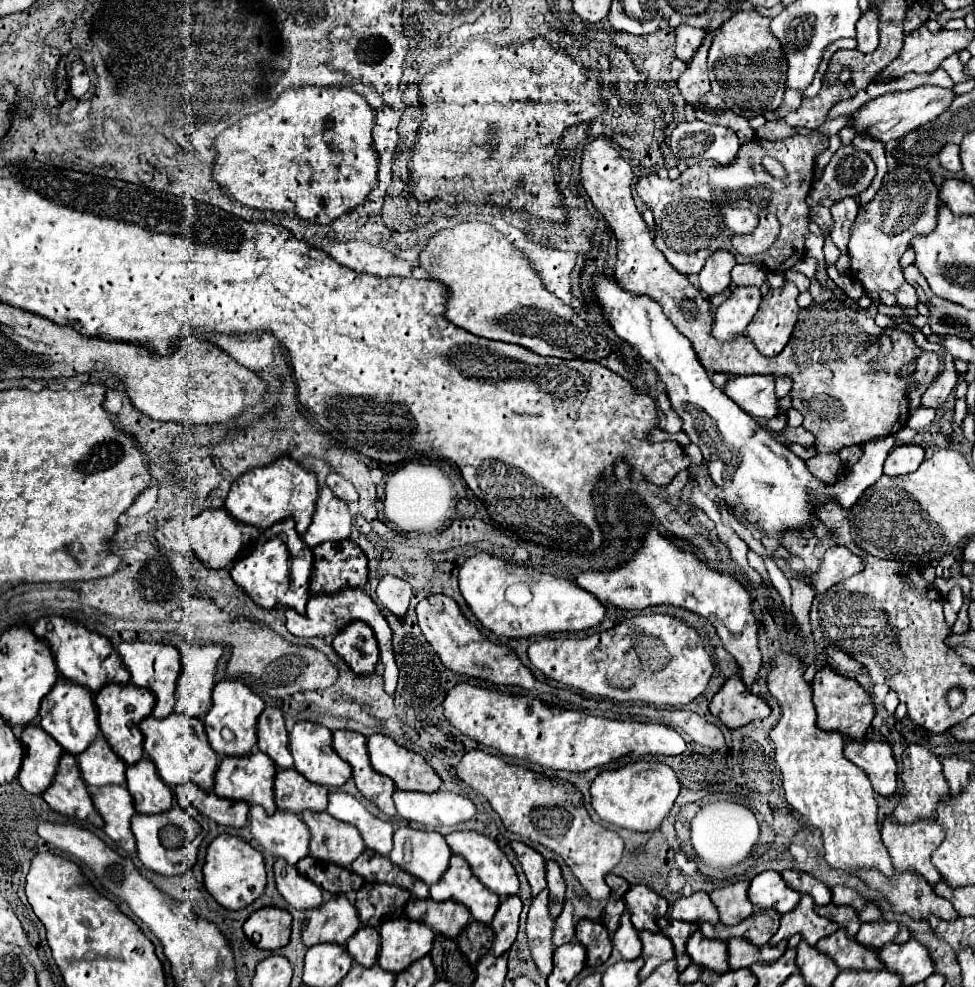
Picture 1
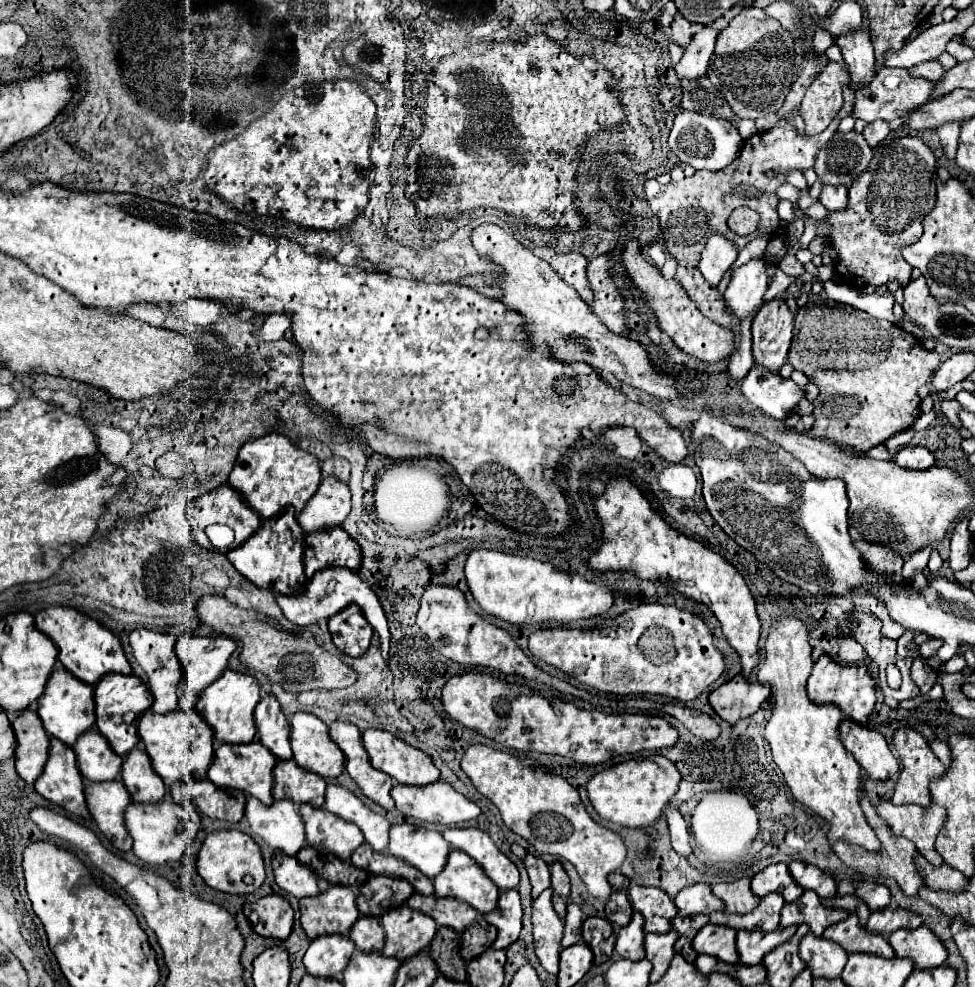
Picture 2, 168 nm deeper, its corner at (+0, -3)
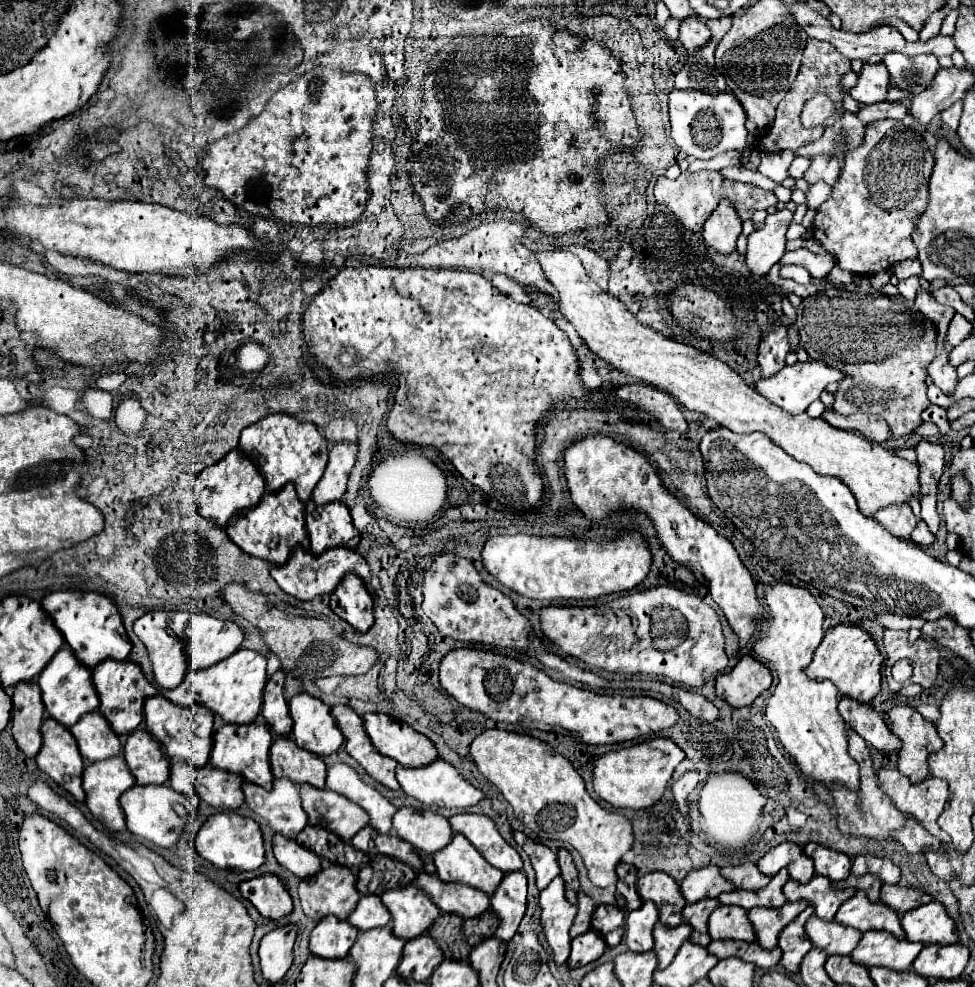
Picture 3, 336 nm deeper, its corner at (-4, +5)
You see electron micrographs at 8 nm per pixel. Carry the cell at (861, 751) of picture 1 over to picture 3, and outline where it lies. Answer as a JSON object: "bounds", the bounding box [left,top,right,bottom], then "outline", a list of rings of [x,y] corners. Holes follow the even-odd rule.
{"bounds":[839,698,901,754],"outline":[[[841,698],[839,714],[845,718],[851,730],[855,730],[867,744],[871,744],[881,754],[893,754],[901,750],[901,740],[889,730],[881,714],[877,714],[869,704]]]}

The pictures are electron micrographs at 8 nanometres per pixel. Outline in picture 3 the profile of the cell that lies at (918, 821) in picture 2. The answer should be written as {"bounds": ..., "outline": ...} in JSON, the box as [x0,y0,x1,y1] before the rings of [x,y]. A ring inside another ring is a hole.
{"bounds":[879,768,951,844],"outline":[[[883,768],[879,772],[879,786],[881,790],[891,798],[891,802],[895,804],[897,810],[901,810],[903,814],[909,814],[913,816],[927,832],[931,832],[941,844],[951,844],[951,838],[937,826],[937,818],[943,814],[943,808],[949,800],[949,790],[947,790],[947,784],[939,778],[933,778],[929,776],[927,780],[919,782],[919,784],[911,784],[907,778],[903,778],[895,768]]]}

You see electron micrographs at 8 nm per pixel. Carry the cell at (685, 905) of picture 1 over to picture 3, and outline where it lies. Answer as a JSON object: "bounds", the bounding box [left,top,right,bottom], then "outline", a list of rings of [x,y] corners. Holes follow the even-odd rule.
{"bounds":[681,866,735,902],"outline":[[[705,866],[701,870],[691,870],[681,882],[681,894],[685,900],[699,902],[705,898],[717,898],[723,892],[731,892],[735,886],[721,878],[717,866]]]}

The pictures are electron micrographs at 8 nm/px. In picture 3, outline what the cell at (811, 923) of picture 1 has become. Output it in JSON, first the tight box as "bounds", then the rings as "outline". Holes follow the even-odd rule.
{"bounds":[783,876,855,920],"outline":[[[815,876],[807,884],[797,884],[795,880],[789,880],[783,886],[783,894],[787,902],[799,902],[799,900],[809,902],[815,908],[817,918],[833,920],[839,906],[847,902],[855,894],[855,890],[853,888],[835,890],[827,878]]]}

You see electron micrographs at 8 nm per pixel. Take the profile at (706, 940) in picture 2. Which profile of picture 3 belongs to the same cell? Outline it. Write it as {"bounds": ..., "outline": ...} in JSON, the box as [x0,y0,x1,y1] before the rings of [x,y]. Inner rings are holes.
{"bounds":[709,906,755,942],"outline":[[[719,906],[709,916],[709,936],[711,940],[755,942],[755,932],[747,912],[739,906]]]}

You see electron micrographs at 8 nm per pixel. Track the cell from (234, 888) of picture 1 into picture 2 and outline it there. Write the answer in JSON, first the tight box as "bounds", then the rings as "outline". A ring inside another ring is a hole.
{"bounds":[197,830,265,896],"outline":[[[241,830],[209,832],[197,856],[197,868],[199,868],[199,876],[205,880],[207,886],[241,896],[255,892],[265,880],[261,850],[255,844],[255,840],[249,834],[243,834]]]}

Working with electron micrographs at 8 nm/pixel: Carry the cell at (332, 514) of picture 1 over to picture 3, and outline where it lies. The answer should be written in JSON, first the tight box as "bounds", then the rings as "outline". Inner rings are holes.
{"bounds":[311,442,357,506],"outline":[[[339,442],[337,446],[331,448],[325,474],[319,480],[319,486],[315,486],[311,494],[311,500],[317,506],[343,500],[345,490],[347,490],[349,472],[355,464],[355,452],[357,452],[357,444],[347,444],[347,442]]]}

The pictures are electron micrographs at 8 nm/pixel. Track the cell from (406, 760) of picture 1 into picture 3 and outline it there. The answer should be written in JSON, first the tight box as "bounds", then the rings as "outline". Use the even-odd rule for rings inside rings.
{"bounds":[363,714,439,768],"outline":[[[365,714],[363,722],[375,750],[405,768],[421,768],[439,758],[433,742],[405,722],[393,720],[387,714]]]}

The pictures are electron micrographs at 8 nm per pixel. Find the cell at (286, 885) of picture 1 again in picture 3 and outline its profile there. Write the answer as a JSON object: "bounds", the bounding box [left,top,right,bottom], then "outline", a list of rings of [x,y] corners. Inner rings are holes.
{"bounds":[273,834,321,878],"outline":[[[281,834],[273,836],[273,852],[277,862],[293,872],[297,878],[311,878],[321,870],[321,860],[317,854],[299,846],[295,840],[289,840]]]}

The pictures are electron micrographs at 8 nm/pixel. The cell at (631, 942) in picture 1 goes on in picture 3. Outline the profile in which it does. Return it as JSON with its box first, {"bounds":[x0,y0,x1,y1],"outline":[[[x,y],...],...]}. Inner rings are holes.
{"bounds":[625,902,659,952],"outline":[[[645,902],[639,910],[633,910],[625,924],[625,942],[633,952],[647,952],[653,948],[653,926],[659,920],[659,910],[653,902]]]}

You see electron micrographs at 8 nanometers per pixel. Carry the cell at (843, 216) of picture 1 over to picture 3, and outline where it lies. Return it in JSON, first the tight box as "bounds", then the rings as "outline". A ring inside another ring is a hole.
{"bounds":[805,156,841,186],"outline":[[[813,156],[811,158],[811,166],[805,172],[805,180],[809,184],[815,184],[819,180],[827,182],[829,186],[833,186],[837,182],[837,176],[841,174],[841,164],[835,156]]]}

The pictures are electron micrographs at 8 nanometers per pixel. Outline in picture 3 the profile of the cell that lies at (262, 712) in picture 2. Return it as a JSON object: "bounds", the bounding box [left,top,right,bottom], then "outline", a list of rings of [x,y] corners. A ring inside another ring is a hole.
{"bounds":[261,670,293,736],"outline":[[[281,670],[269,676],[265,690],[263,690],[263,706],[261,706],[261,714],[267,726],[277,736],[289,736],[293,730],[287,702],[283,698],[283,680],[285,680],[285,674]]]}

